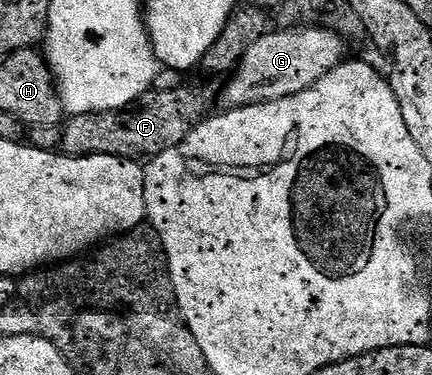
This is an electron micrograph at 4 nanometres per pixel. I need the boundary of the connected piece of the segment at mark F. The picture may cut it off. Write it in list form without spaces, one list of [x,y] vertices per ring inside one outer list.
[[[210,82],[204,83],[203,86],[158,89],[151,88],[147,94],[119,110],[73,115],[61,131],[63,132],[61,149],[72,158],[91,158],[103,154],[123,158],[125,162],[141,163],[142,158],[157,160],[160,152],[176,148],[176,144],[183,142],[200,123],[211,117],[215,109],[214,101],[217,98],[219,101],[220,98],[219,87],[217,90]]]

